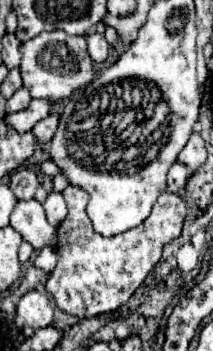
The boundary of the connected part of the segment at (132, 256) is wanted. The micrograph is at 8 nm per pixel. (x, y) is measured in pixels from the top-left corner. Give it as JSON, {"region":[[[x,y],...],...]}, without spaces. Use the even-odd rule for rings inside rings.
{"region":[[[68,185],[62,191],[62,195],[68,205],[68,215],[56,229],[58,243],[54,251],[58,255],[58,265],[50,273],[46,291],[54,297],[58,309],[76,317],[96,317],[102,313],[116,311],[122,303],[126,303],[132,297],[132,293],[142,285],[146,275],[160,261],[164,245],[180,237],[182,221],[186,215],[186,203],[180,195],[162,193],[150,217],[142,225],[130,229],[128,233],[120,233],[116,237],[102,237],[94,233],[92,223],[86,215],[84,207],[88,195],[72,185]]]}

